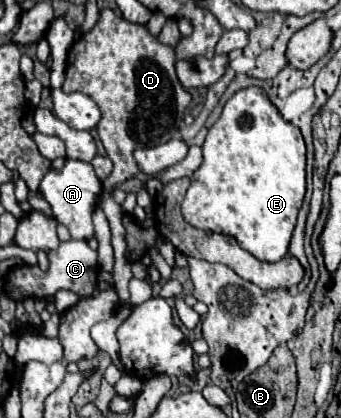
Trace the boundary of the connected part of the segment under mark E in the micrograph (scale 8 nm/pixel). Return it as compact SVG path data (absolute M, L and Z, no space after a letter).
M249 86L235 92L223 106L221 118L209 128L203 144L203 164L193 172L191 186L181 204L183 218L205 232L227 234L257 260L281 260L293 236L297 212L305 198L305 142L301 130L285 122L263 88Z

